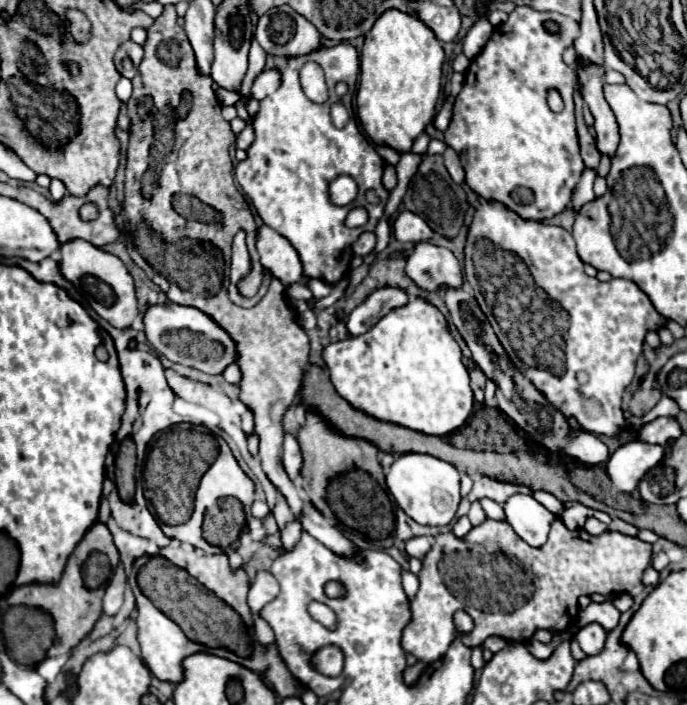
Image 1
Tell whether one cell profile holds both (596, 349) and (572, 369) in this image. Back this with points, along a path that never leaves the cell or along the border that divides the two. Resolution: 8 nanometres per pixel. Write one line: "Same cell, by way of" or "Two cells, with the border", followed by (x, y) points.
Same cell, by way of (579, 366)

